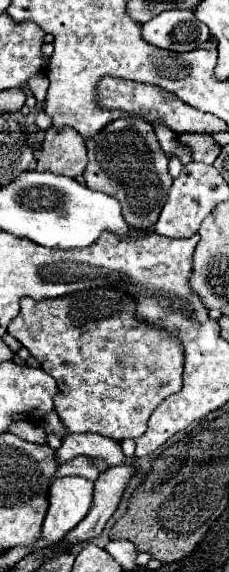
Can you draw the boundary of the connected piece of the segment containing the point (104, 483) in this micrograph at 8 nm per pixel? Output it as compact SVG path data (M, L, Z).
M117 465L117 467L107 467L99 475L99 479L95 481L93 507L87 513L87 517L71 533L67 533L67 537L63 539L67 545L73 547L77 543L89 541L103 531L105 523L115 513L123 497L123 491L131 481L131 477L135 475L135 471L137 469L133 465Z

